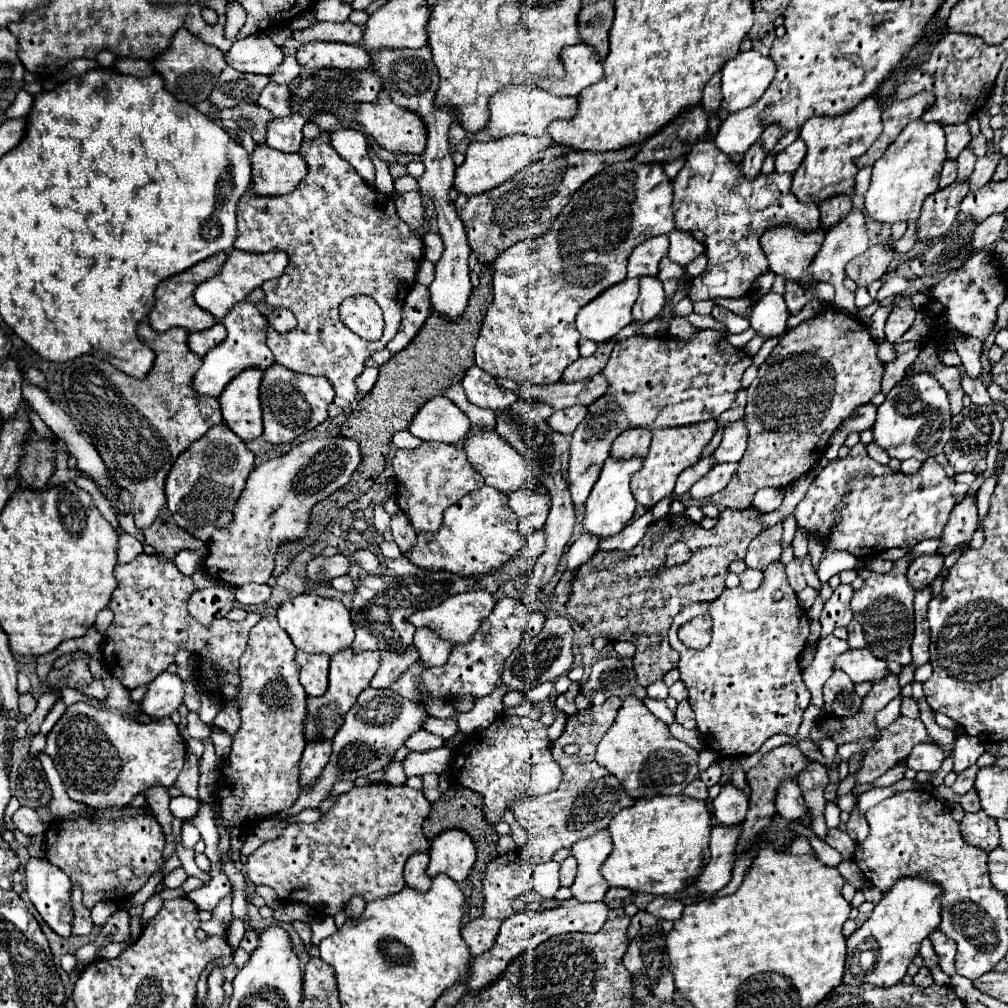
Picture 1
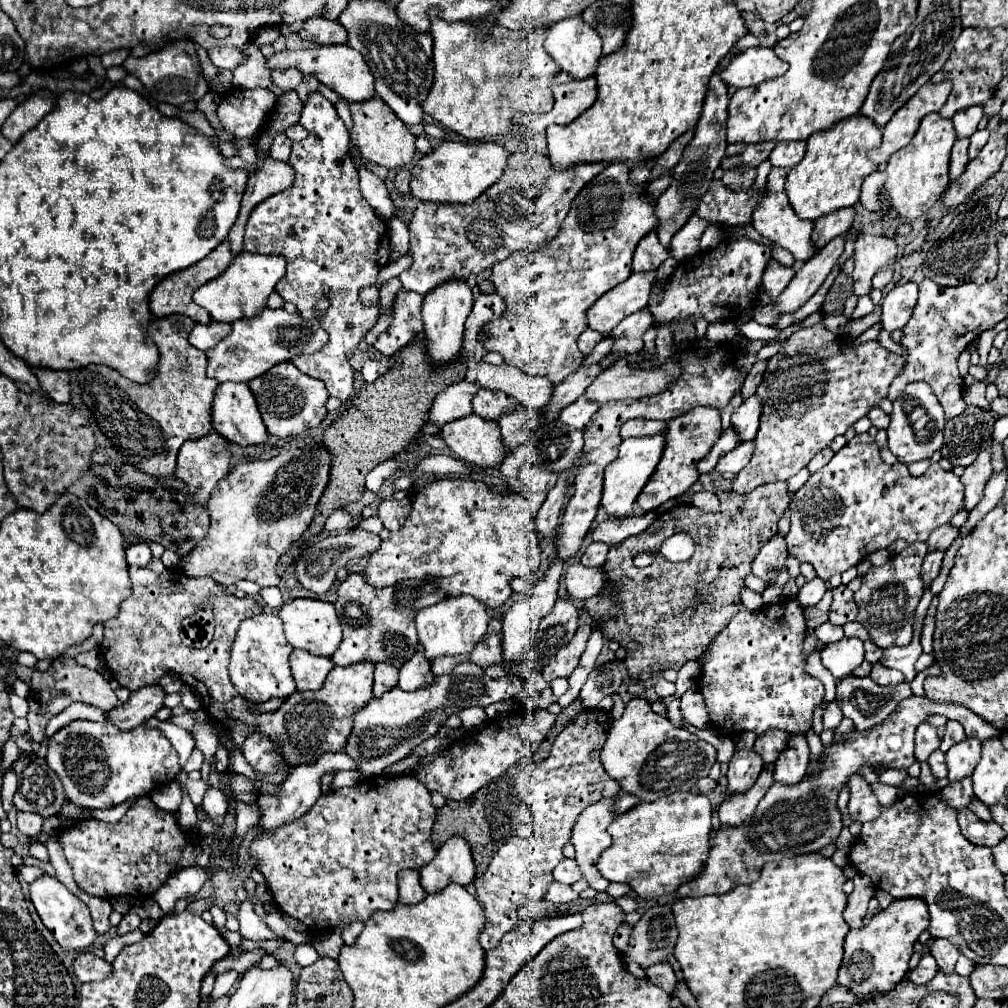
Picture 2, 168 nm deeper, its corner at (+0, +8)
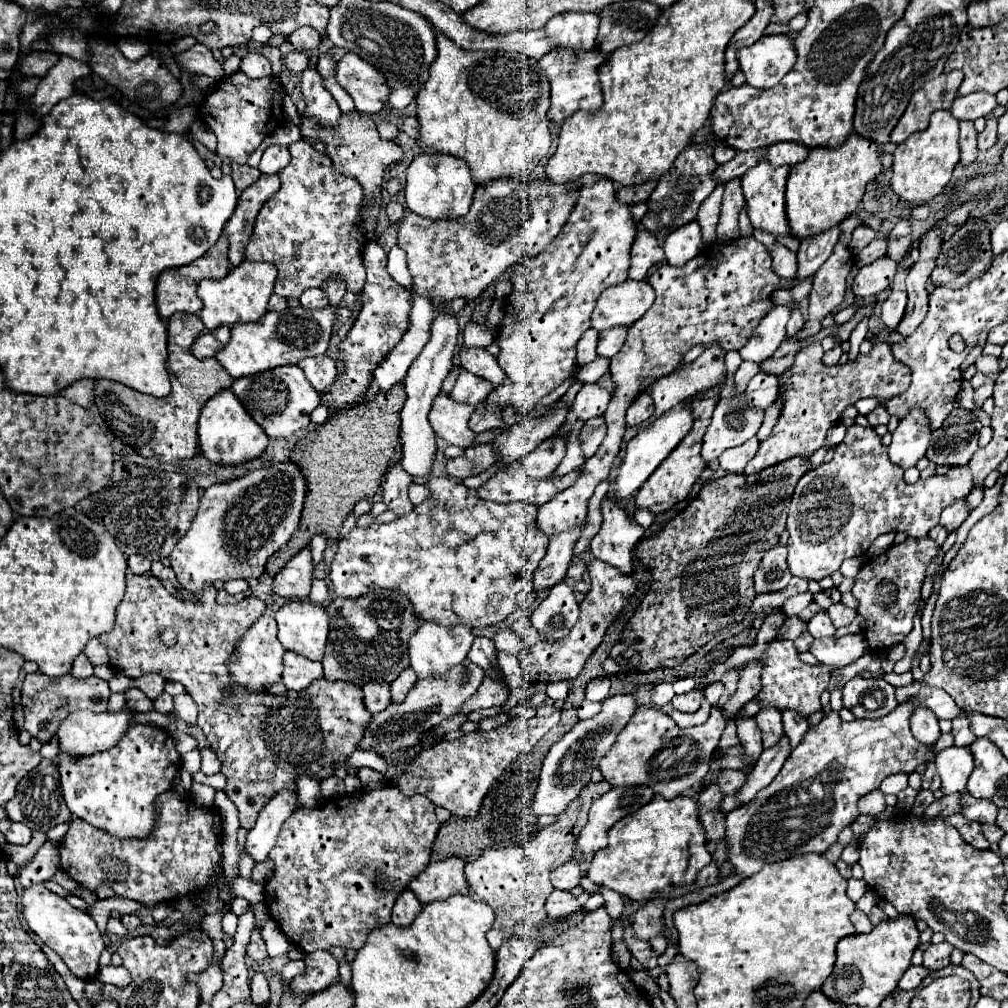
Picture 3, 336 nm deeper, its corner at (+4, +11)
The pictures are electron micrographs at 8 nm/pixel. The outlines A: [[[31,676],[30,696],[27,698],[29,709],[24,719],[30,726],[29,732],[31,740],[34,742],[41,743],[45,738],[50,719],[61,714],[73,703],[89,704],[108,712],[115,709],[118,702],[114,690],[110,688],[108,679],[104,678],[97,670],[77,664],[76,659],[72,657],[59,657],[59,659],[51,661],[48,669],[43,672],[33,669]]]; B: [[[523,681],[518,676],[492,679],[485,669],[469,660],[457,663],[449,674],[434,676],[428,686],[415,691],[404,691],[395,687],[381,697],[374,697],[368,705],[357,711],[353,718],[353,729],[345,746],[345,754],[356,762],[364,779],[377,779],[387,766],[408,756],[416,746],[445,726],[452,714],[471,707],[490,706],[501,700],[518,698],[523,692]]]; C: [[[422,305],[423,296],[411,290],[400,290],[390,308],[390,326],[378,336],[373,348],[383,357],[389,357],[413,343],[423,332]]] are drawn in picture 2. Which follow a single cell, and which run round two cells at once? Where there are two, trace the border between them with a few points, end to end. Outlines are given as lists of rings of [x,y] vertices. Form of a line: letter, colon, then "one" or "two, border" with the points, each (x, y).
A: one
B: one
C: one

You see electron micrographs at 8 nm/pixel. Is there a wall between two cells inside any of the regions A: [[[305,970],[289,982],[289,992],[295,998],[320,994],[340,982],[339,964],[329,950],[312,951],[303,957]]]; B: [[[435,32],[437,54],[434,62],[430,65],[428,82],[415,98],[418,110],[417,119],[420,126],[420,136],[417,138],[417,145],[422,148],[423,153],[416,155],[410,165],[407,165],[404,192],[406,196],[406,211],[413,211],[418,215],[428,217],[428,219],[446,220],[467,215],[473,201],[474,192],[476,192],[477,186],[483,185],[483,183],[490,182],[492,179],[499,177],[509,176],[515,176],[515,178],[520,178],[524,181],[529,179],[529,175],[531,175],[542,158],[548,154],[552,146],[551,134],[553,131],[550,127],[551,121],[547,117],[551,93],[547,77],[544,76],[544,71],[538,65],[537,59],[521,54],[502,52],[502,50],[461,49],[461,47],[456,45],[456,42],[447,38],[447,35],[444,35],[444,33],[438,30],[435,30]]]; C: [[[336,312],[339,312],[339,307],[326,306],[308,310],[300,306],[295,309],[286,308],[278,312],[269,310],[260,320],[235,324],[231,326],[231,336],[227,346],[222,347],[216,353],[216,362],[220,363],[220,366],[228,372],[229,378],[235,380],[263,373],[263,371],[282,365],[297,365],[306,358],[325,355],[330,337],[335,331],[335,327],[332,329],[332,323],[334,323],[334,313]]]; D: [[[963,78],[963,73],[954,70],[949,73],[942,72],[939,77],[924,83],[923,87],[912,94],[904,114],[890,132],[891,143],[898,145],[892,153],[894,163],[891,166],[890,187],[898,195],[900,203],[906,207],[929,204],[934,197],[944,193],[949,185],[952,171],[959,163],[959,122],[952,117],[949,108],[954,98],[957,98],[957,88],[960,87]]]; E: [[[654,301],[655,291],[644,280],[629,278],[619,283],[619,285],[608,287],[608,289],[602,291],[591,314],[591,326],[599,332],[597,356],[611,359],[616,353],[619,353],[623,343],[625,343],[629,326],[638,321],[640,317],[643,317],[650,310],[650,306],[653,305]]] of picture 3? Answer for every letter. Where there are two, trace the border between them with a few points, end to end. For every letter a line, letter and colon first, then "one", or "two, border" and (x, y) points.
A: one
B: two, border (423, 152), (448, 152), (461, 158), (468, 165), (471, 176), (477, 185)
C: one
D: two, border (948, 110), (935, 110), (930, 115), (926, 127), (910, 134), (898, 145)
E: two, border (628, 326), (615, 325), (599, 332)

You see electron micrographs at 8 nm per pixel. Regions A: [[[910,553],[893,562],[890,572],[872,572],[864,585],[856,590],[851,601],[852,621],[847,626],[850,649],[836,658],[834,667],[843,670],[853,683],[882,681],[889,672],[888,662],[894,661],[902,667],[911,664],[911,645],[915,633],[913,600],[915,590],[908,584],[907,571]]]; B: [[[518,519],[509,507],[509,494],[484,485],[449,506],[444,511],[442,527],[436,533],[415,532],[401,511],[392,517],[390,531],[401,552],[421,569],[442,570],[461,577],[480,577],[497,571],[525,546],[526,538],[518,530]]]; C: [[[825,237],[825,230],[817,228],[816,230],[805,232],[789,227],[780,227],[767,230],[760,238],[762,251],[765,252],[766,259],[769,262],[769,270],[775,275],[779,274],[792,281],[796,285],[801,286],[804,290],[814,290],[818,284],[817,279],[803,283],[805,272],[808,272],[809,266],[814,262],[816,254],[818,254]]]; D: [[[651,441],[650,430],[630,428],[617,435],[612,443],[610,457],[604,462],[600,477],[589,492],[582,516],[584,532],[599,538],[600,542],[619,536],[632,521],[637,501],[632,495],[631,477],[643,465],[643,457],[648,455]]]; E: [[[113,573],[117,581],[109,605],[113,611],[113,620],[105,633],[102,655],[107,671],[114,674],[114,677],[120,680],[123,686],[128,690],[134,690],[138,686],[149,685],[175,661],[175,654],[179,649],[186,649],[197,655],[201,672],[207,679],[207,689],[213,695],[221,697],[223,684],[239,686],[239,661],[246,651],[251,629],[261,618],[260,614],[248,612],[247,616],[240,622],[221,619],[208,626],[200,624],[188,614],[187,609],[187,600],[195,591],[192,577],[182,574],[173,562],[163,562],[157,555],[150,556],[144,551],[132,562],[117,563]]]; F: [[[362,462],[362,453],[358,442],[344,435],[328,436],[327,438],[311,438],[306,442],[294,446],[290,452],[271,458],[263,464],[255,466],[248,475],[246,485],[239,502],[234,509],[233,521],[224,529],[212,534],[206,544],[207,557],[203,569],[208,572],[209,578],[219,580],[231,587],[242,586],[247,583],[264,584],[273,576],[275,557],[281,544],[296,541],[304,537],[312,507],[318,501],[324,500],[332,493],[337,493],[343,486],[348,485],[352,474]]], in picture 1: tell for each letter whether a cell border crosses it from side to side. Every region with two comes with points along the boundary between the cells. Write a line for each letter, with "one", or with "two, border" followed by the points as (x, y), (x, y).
A: two, border (850, 649), (868, 649), (877, 657), (887, 660)
B: two, border (417, 533), (416, 541), (407, 555)
C: one
D: two, border (610, 457), (616, 459), (642, 457)
E: one
F: one

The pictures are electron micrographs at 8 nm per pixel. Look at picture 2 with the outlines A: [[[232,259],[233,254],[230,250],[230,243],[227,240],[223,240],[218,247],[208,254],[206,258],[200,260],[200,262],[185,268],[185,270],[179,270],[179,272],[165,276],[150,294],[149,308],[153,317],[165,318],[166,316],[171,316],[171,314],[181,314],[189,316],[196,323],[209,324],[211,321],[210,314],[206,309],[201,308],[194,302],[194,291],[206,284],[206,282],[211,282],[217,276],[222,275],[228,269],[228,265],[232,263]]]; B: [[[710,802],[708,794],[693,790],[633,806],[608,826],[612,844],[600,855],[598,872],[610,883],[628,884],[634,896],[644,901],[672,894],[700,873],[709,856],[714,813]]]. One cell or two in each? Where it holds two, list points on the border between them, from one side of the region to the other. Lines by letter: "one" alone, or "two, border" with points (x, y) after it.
A: one
B: one

